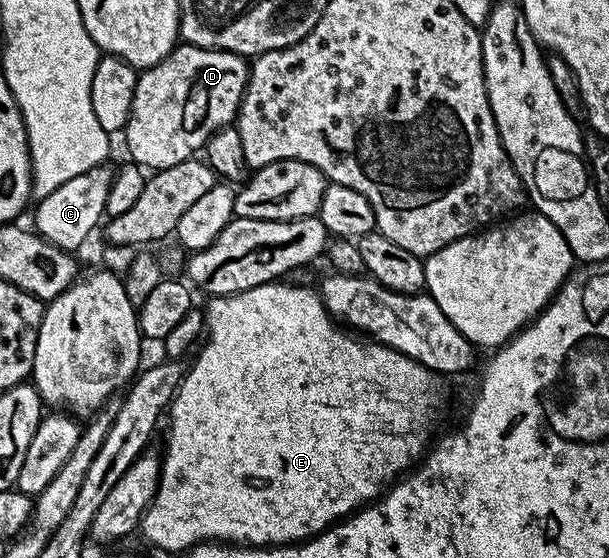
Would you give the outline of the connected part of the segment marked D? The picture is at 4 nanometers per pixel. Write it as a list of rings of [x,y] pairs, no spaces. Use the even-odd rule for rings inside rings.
[[[181,42],[158,65],[143,68],[136,76],[134,101],[130,105],[130,117],[125,125],[122,138],[128,146],[131,162],[155,173],[170,169],[182,161],[193,158],[208,146],[208,138],[223,127],[235,124],[240,114],[240,102],[248,84],[249,60],[233,51],[214,51],[210,47],[195,47]]]

